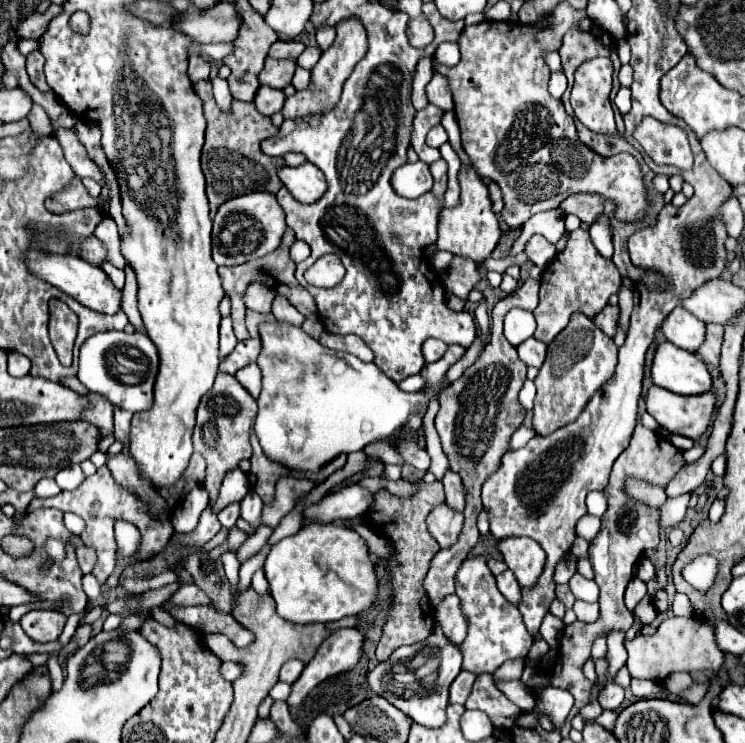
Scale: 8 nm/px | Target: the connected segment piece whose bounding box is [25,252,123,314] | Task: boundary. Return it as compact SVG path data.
M27 252L25 262L27 262L29 272L33 272L41 280L53 284L61 292L69 294L79 304L83 304L83 306L87 306L87 308L91 308L95 312L103 312L103 314L117 314L121 310L123 294L121 294L119 288L115 288L115 284L109 280L109 276L101 268L91 266L89 262L85 262L81 258L75 258L75 256L43 254L43 252Z

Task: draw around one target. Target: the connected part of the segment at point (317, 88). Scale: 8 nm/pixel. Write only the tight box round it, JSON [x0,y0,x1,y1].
[281,20,367,118]

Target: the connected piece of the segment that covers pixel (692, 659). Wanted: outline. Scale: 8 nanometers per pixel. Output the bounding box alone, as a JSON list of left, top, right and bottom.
[625,616,723,682]

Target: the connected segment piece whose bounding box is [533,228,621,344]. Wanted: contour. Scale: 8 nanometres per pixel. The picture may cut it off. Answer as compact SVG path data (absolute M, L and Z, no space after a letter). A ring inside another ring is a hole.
M575 230L567 238L567 246L563 252L547 264L547 268L541 274L541 290L539 290L539 306L533 310L537 330L533 338L549 344L569 322L569 316L573 312L581 312L589 318L593 318L597 312L603 310L611 294L617 294L621 286L621 276L615 264L607 258L603 258L597 248L593 246L589 232Z

